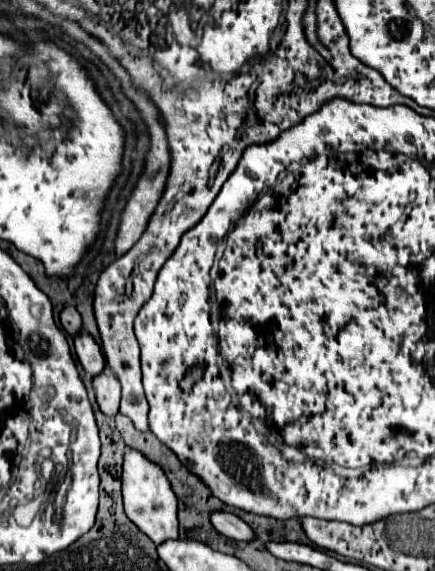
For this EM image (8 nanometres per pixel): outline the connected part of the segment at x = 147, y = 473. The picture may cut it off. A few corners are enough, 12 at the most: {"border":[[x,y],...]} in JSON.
{"border":[[125,449],[127,517],[155,545],[177,539],[177,499],[163,469]]}

